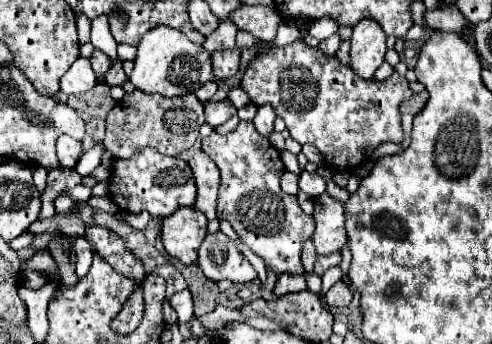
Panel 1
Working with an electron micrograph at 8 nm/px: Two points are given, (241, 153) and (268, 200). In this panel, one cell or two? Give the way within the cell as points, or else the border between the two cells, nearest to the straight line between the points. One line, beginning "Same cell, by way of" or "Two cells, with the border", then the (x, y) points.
Same cell, by way of (251, 153), (266, 194)

